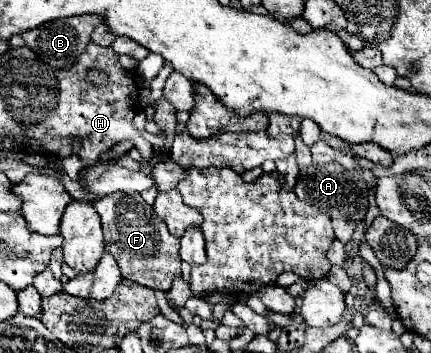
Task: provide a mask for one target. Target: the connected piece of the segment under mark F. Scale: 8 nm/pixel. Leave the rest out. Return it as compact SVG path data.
M122 192L104 196L102 200L94 202L94 208L102 218L106 248L116 258L122 276L150 290L168 292L172 280L182 276L182 260L178 254L180 240L168 232L166 224L154 212L154 208L148 206L140 194Z

